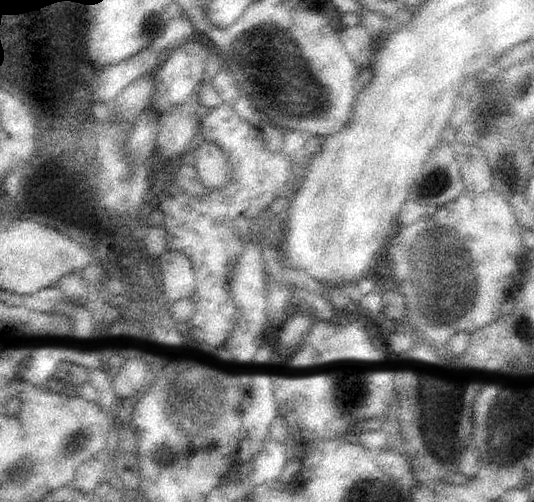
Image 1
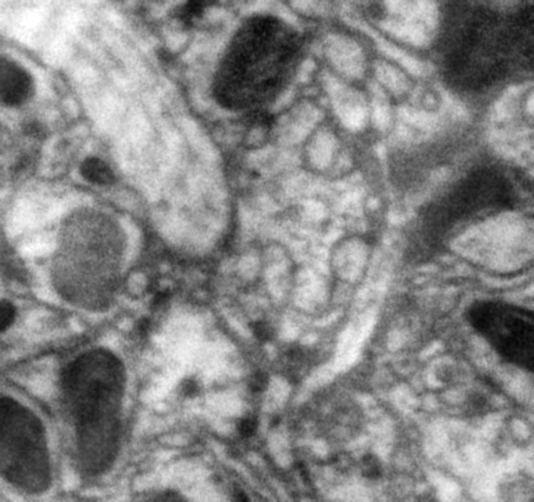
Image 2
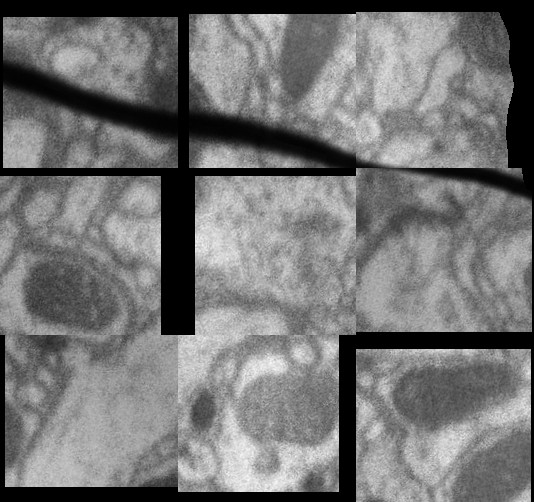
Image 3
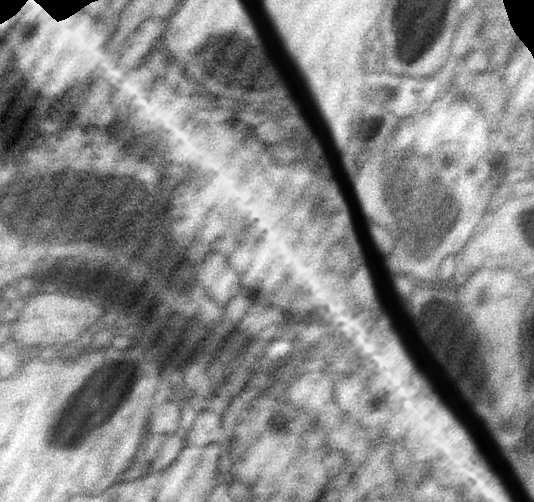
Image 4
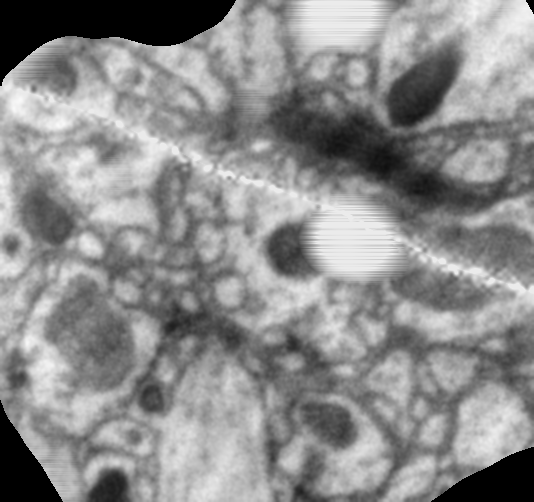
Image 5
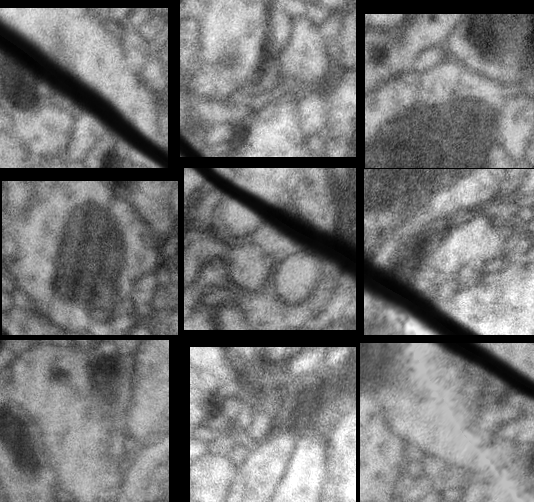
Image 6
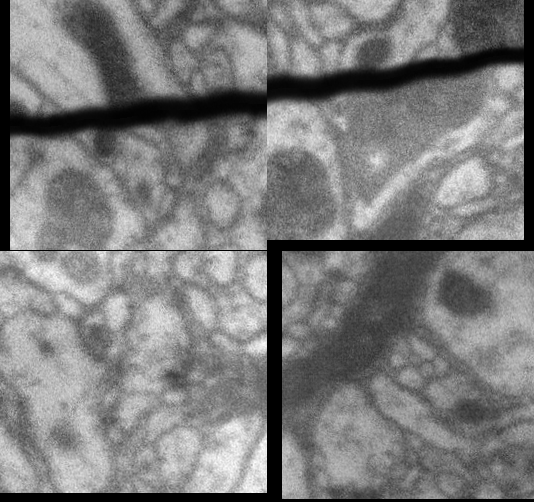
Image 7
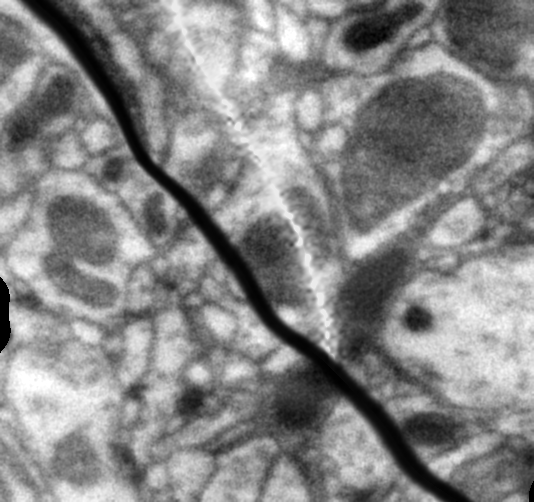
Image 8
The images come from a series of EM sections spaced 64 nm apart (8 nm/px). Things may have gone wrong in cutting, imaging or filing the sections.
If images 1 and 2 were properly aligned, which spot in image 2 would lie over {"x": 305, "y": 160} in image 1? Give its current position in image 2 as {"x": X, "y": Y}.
{"x": 227, "y": 151}

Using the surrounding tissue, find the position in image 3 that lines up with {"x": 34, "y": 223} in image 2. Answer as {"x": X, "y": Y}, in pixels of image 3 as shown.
{"x": 263, "y": 467}

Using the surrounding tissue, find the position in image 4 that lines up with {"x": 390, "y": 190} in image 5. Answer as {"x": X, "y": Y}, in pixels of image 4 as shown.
{"x": 157, "y": 290}

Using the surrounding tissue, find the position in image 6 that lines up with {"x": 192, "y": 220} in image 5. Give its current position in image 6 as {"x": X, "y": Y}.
{"x": 247, "y": 295}

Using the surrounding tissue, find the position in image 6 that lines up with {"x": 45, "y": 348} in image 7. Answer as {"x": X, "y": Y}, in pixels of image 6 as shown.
{"x": 55, "y": 376}

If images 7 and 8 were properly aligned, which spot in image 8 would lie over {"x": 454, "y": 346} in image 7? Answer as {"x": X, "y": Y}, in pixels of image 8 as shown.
{"x": 419, "y": 367}

